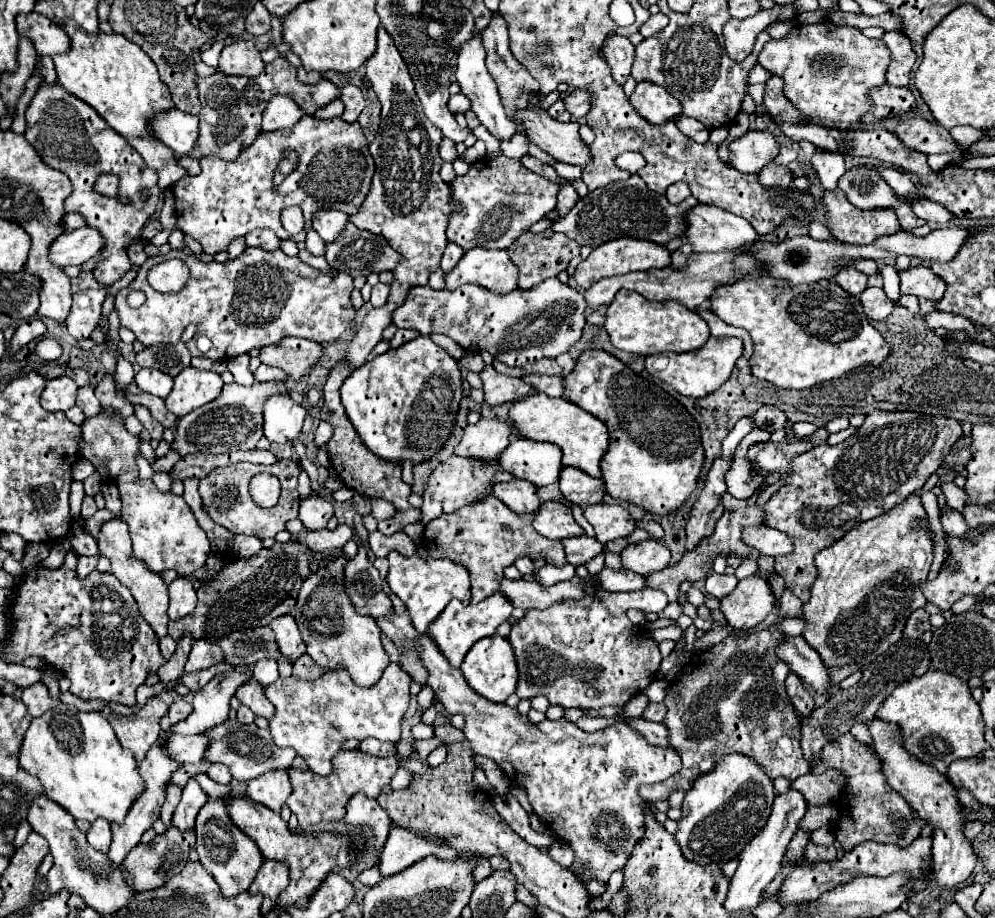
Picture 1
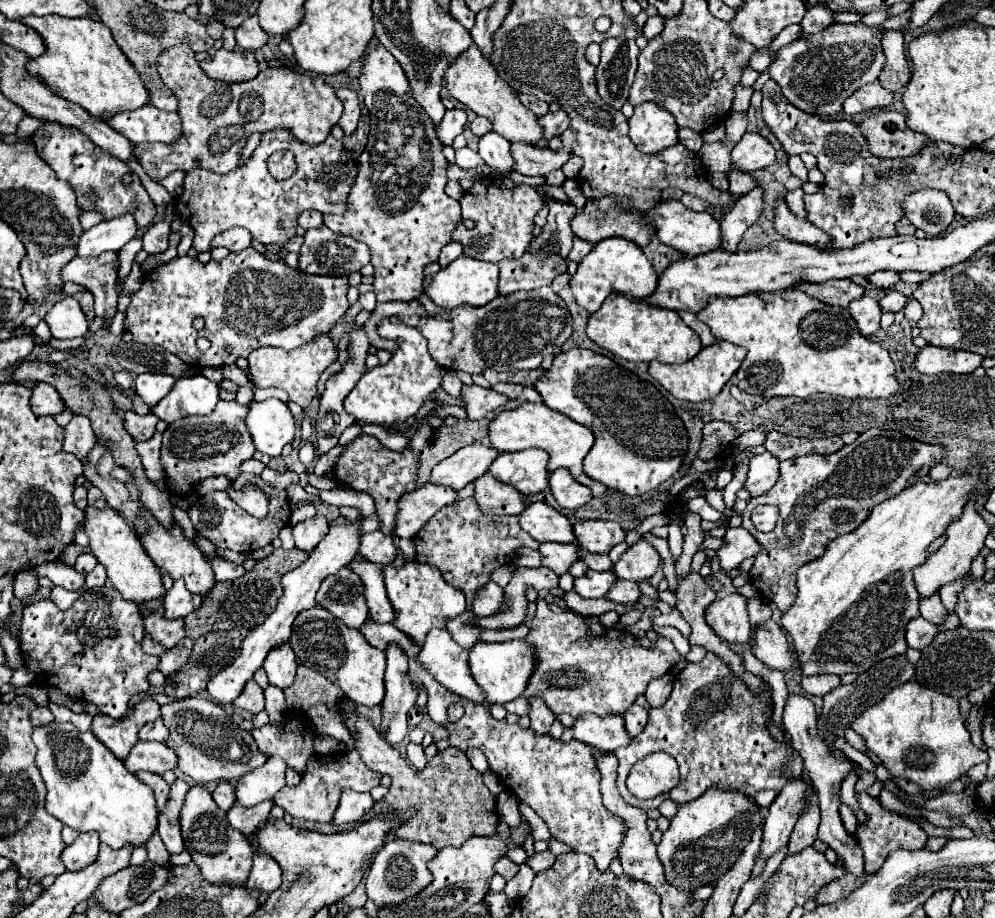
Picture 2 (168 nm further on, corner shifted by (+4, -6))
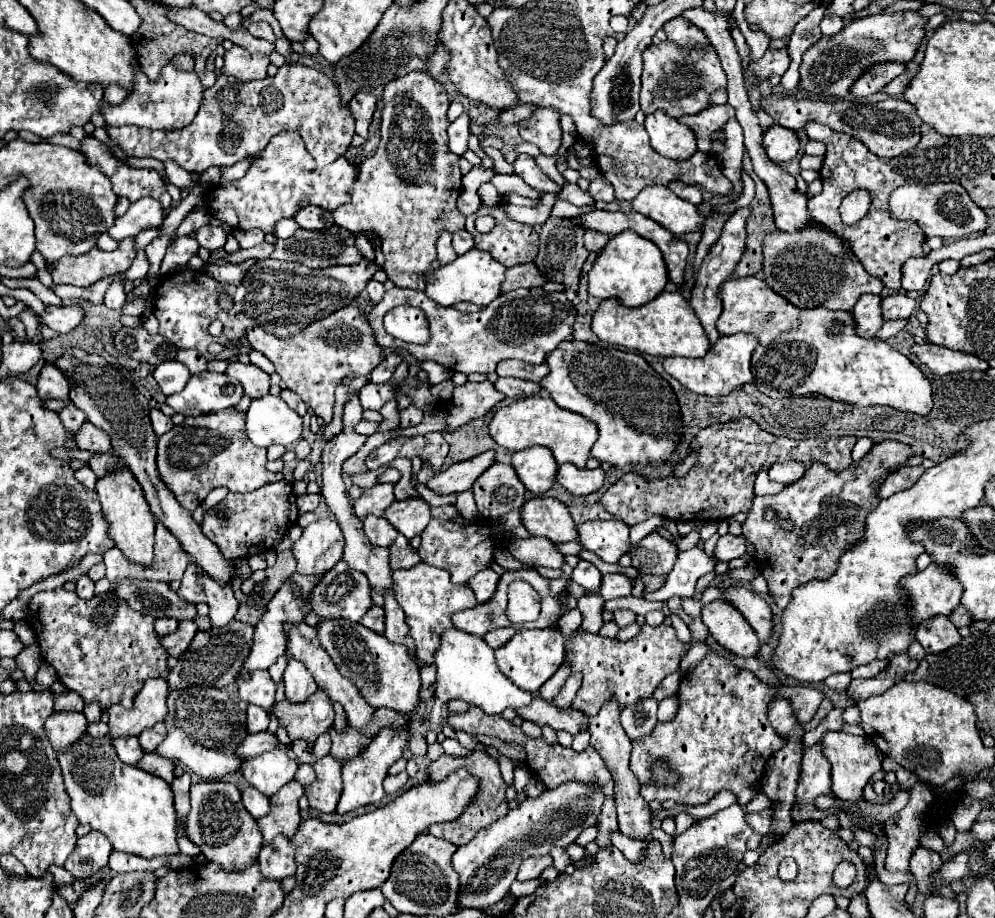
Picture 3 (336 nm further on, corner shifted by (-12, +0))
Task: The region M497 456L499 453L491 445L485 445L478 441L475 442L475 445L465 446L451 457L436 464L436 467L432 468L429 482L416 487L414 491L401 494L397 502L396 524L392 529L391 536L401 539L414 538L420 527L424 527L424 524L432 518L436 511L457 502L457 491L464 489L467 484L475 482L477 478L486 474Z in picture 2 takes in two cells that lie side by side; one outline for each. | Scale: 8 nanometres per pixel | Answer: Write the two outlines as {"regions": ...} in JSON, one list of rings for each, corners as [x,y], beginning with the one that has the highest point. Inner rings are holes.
{"regions":[[[[475,442],[475,445],[465,446],[436,464],[432,468],[429,482],[432,485],[447,486],[452,491],[460,491],[486,474],[497,456],[499,453],[491,445]]],[[[432,482],[401,494],[391,536],[414,538],[420,527],[424,527],[436,511],[457,502],[456,494],[457,491],[452,491],[452,488],[432,485]]]]}

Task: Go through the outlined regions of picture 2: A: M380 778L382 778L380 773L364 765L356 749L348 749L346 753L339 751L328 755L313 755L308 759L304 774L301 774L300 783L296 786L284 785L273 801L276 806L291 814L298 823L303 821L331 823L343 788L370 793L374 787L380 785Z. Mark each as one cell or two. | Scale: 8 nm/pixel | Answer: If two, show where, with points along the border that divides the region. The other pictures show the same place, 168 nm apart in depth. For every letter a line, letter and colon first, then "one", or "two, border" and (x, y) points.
A: one

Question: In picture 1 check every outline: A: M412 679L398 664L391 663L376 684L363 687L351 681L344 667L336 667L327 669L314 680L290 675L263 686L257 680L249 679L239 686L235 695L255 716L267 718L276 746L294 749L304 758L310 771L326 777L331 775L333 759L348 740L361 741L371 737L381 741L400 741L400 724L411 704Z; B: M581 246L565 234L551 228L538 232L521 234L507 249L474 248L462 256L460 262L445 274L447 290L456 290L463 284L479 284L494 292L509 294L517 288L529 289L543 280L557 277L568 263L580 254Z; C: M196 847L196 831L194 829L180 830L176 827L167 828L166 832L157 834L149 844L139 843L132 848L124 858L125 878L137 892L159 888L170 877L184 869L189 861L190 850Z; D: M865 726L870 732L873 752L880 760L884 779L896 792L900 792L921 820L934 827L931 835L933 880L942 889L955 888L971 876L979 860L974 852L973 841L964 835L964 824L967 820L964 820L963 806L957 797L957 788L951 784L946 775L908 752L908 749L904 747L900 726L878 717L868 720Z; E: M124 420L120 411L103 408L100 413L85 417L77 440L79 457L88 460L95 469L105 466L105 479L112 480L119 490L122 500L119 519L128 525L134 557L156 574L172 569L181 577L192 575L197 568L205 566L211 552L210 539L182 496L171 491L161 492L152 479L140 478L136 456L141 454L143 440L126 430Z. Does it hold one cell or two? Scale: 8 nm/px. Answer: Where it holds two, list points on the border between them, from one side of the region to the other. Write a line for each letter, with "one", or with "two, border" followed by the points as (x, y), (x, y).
A: two, border (265, 686), (265, 695), (275, 707), (275, 713), (269, 721)
B: two, border (507, 249), (509, 259), (519, 270), (516, 280), (518, 287)
C: one
D: one
E: one

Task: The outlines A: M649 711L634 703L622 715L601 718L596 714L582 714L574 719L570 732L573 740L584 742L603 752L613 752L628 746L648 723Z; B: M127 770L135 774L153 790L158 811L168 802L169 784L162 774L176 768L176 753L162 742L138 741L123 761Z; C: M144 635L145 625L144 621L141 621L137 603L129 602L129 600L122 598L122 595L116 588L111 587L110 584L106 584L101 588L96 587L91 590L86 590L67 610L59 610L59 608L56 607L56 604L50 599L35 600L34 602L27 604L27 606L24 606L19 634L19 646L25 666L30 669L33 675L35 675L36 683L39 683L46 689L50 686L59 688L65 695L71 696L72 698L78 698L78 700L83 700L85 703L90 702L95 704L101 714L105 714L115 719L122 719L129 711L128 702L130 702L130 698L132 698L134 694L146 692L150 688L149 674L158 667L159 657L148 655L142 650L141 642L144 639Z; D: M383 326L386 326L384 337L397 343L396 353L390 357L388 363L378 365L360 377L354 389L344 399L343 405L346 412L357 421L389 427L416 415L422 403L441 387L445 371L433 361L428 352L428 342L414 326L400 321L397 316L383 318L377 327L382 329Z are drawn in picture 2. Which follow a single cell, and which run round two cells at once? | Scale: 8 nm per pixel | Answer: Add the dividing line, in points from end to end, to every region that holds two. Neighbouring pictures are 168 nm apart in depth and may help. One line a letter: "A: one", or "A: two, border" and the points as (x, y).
A: two, border (622, 715), (623, 728), (631, 737)
B: two, border (135, 774), (139, 770), (146, 770), (154, 771), (161, 775)
C: one
D: one

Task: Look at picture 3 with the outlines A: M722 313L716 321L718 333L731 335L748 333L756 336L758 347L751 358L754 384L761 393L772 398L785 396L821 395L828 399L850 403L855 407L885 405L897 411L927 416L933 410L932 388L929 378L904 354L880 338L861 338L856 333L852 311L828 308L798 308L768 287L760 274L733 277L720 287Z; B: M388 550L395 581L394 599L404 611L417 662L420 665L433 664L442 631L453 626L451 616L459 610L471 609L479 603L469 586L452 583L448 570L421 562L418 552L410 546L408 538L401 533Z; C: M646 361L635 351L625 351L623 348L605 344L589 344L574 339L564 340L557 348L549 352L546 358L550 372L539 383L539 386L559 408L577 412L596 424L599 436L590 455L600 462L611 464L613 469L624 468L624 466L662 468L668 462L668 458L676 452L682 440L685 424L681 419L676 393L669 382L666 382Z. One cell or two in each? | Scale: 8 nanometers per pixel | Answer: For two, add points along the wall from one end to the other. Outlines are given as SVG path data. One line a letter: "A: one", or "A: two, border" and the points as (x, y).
A: one
B: two, border (420, 562), (411, 567), (395, 569), (393, 571)
C: one

